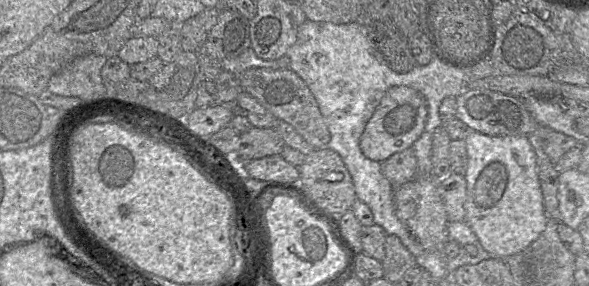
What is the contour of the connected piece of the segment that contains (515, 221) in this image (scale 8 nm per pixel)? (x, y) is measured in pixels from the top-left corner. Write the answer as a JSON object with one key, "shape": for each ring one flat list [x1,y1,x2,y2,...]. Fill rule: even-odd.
{"shape":[[474,131,464,140,468,164,464,172,467,184,464,202,465,222,479,239,483,249,494,258,505,259,523,253,546,228,547,214,537,173,536,153,529,136,488,136]]}

